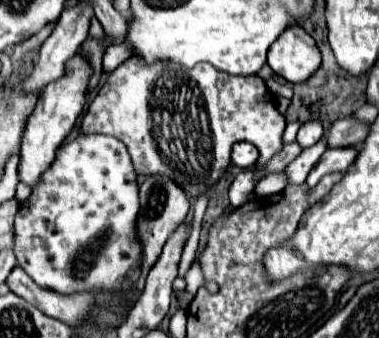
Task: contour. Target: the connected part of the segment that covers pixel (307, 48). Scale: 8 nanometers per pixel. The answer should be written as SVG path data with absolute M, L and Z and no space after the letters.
M291 25L269 47L267 63L289 83L305 83L319 69L321 53L313 37L301 25Z

